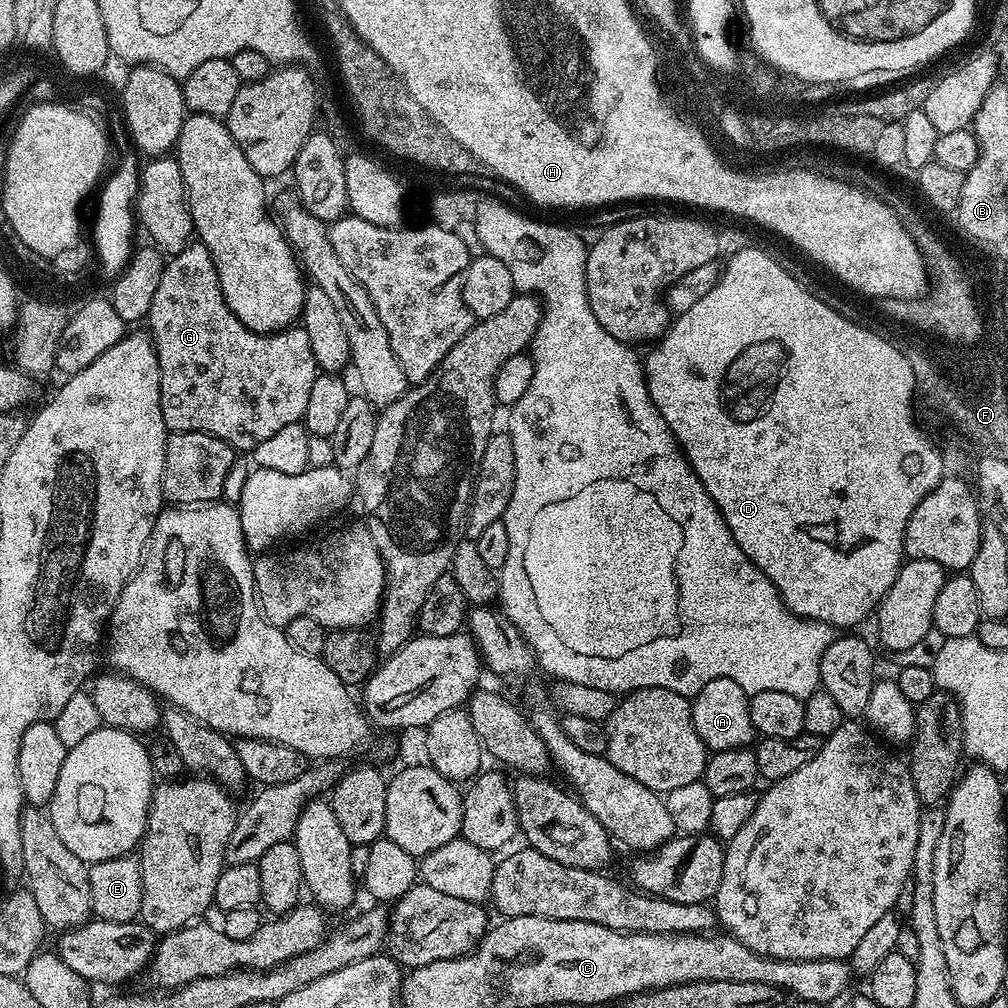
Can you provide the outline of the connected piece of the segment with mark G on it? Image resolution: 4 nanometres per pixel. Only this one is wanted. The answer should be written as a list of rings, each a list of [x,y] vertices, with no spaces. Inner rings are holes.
[[[193,242],[165,263],[162,282],[158,282],[154,302],[150,302],[147,324],[158,354],[162,418],[169,433],[210,434],[222,438],[232,449],[248,454],[277,430],[303,421],[306,401],[318,374],[308,331],[302,326],[289,326],[278,332],[255,332],[242,326],[230,306],[226,306],[226,298],[222,298],[218,270],[204,244]]]

